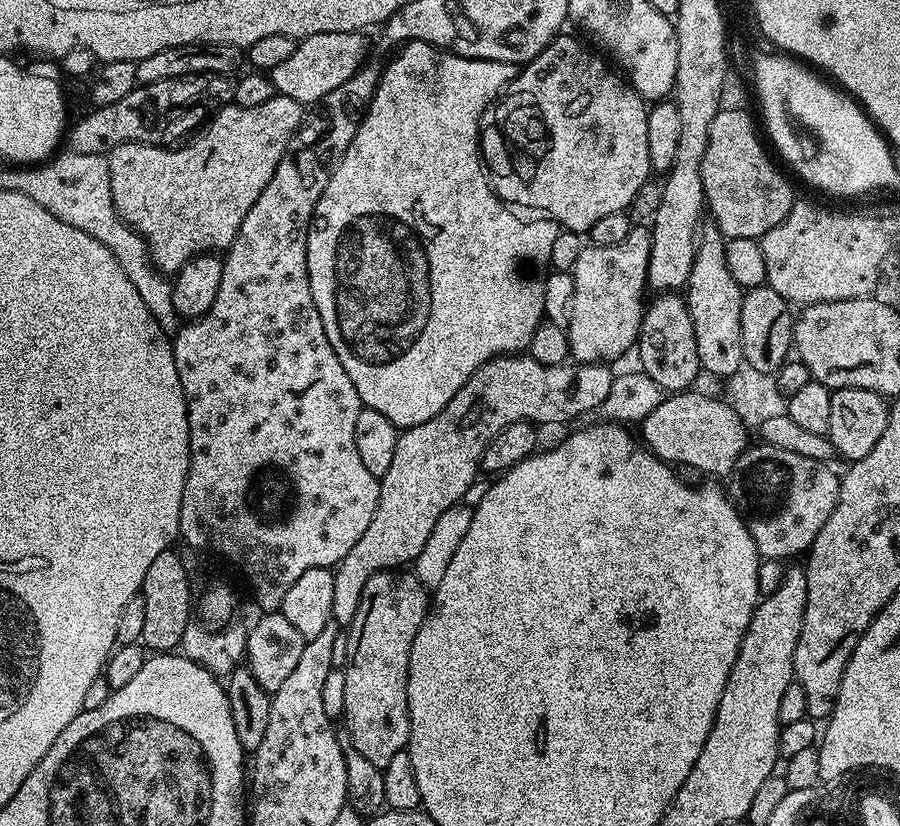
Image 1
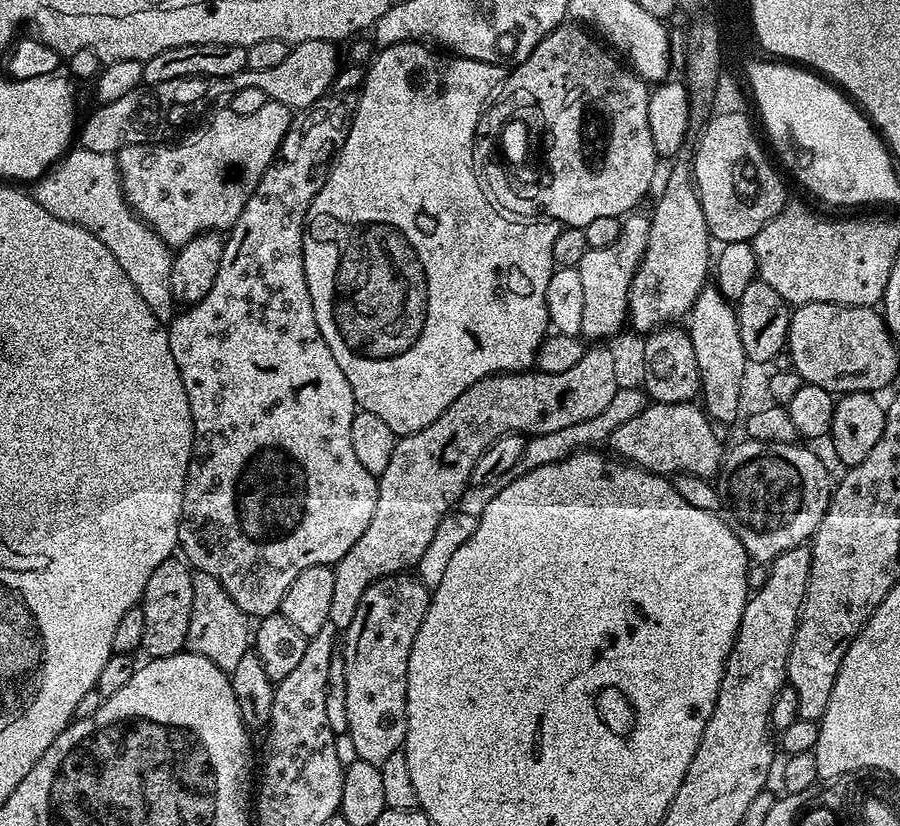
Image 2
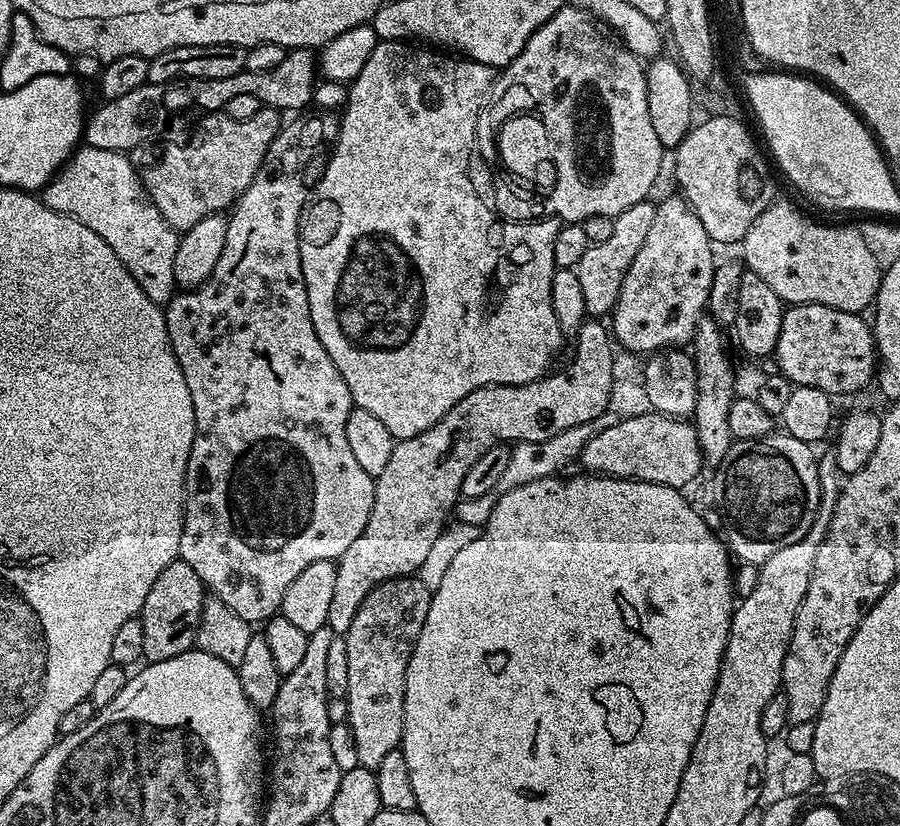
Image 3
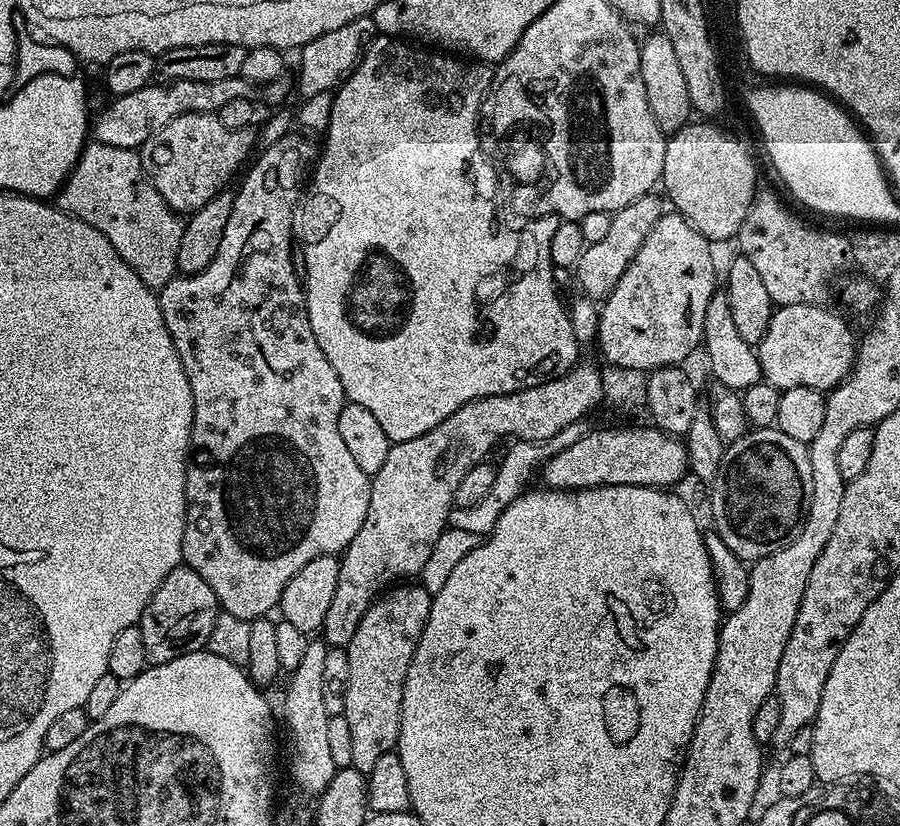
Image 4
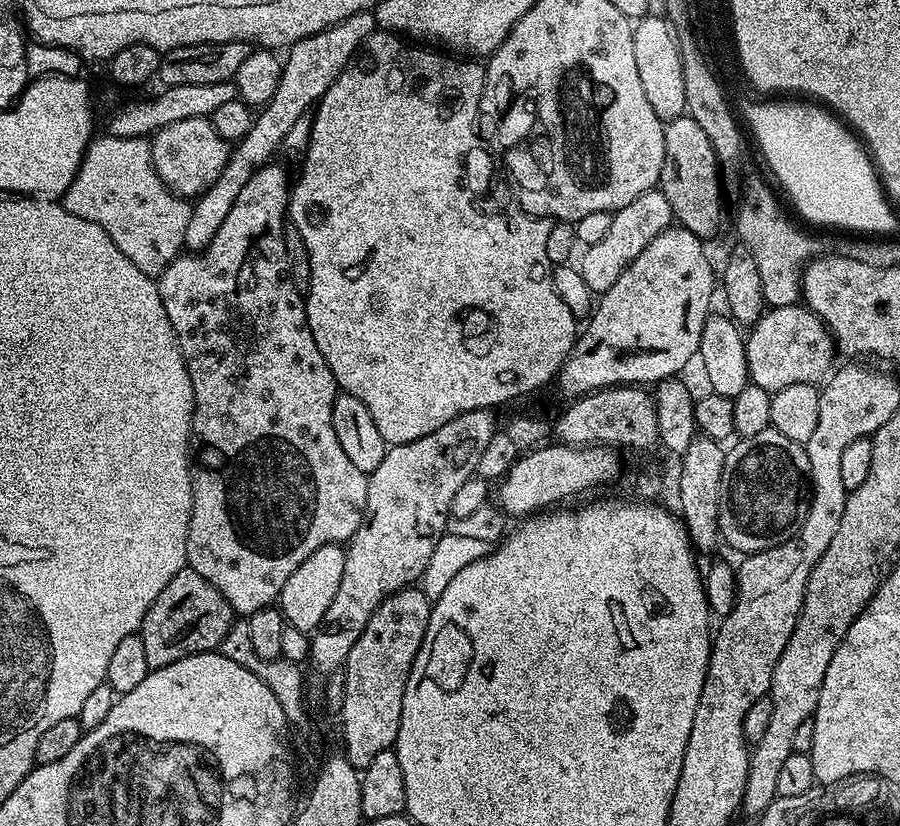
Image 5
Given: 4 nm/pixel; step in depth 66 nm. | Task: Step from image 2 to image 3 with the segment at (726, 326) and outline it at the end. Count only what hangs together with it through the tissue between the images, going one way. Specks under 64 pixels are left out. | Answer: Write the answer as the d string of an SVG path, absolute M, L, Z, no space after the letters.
M711 318L701 319L690 341L690 355L696 363L698 378L698 398L694 402L690 420L696 425L698 446L704 455L704 463L714 470L726 458L726 450L734 442L730 434L730 406L737 399L736 372L732 369L732 356L728 353L728 340L724 337L725 329Z

